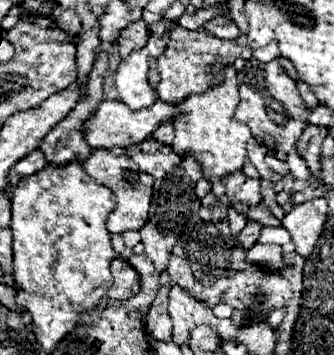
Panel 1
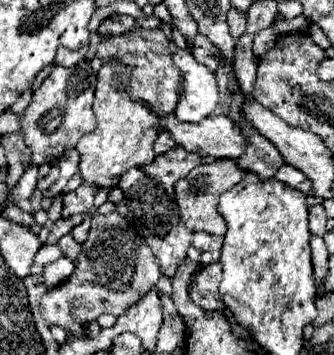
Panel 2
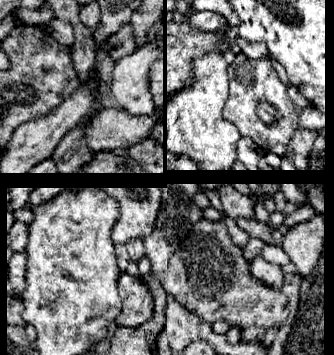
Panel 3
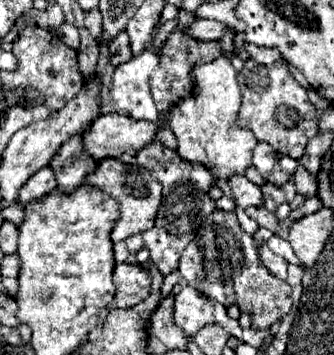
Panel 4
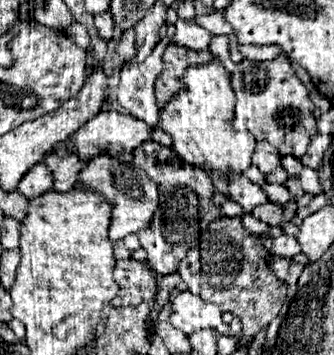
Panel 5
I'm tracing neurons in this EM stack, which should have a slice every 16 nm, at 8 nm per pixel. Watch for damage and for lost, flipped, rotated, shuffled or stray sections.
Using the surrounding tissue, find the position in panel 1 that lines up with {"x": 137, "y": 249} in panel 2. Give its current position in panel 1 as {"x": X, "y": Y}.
{"x": 184, "y": 246}

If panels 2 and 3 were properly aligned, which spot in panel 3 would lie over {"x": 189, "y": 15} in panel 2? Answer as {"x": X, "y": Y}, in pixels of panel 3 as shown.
{"x": 141, "y": 8}

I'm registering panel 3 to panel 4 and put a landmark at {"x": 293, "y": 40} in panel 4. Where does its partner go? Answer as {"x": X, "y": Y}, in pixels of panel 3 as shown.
{"x": 278, "y": 35}

